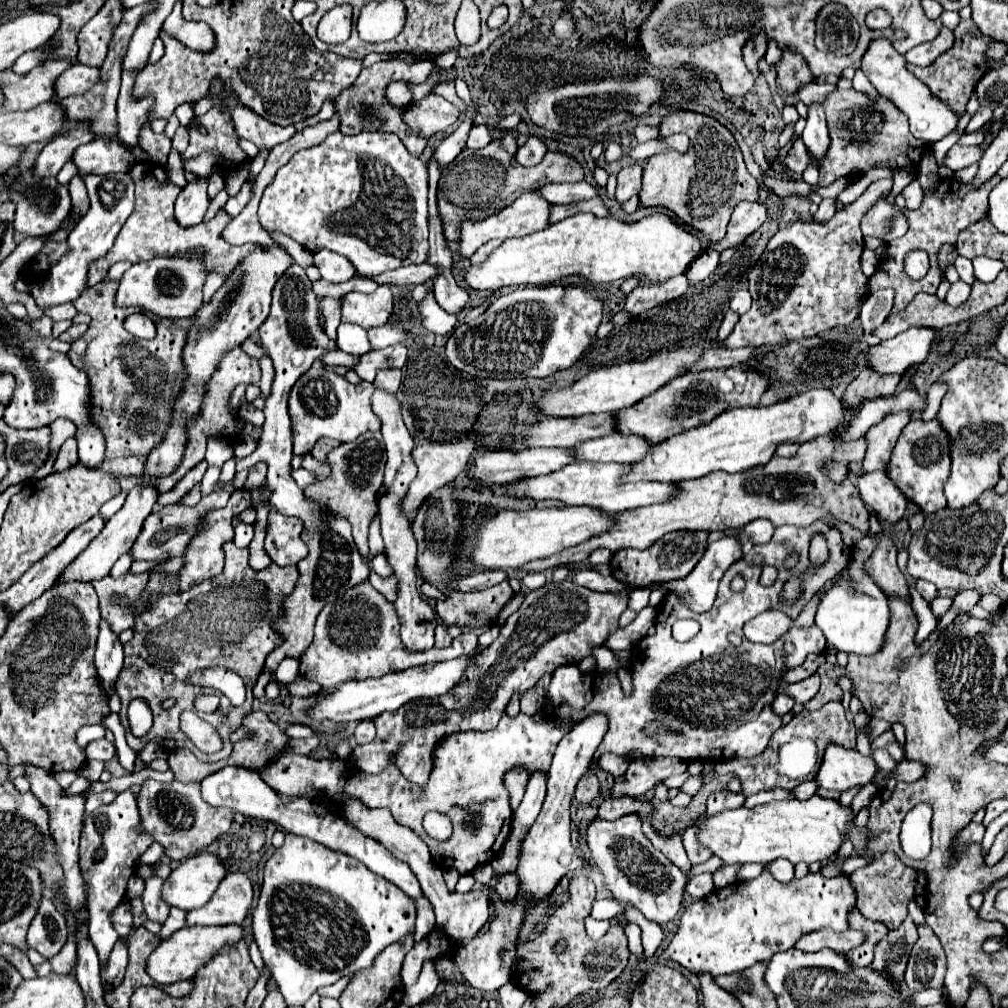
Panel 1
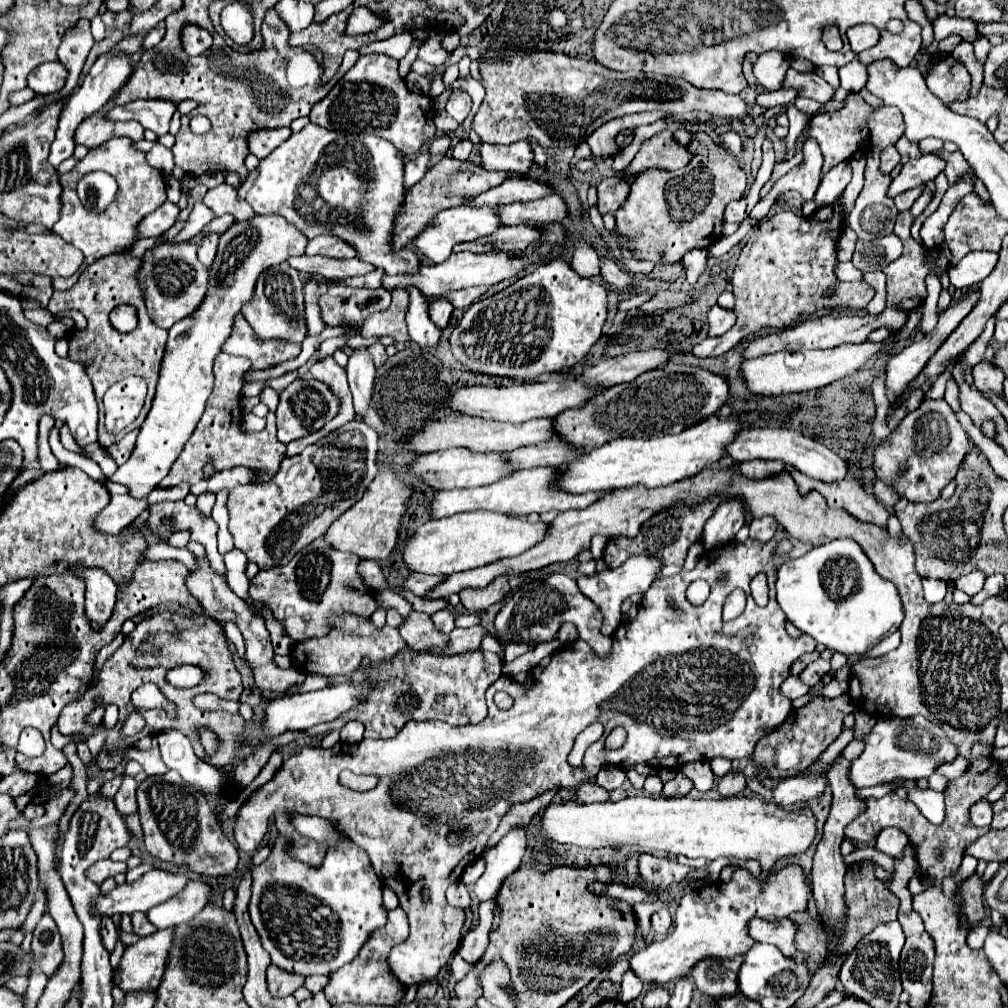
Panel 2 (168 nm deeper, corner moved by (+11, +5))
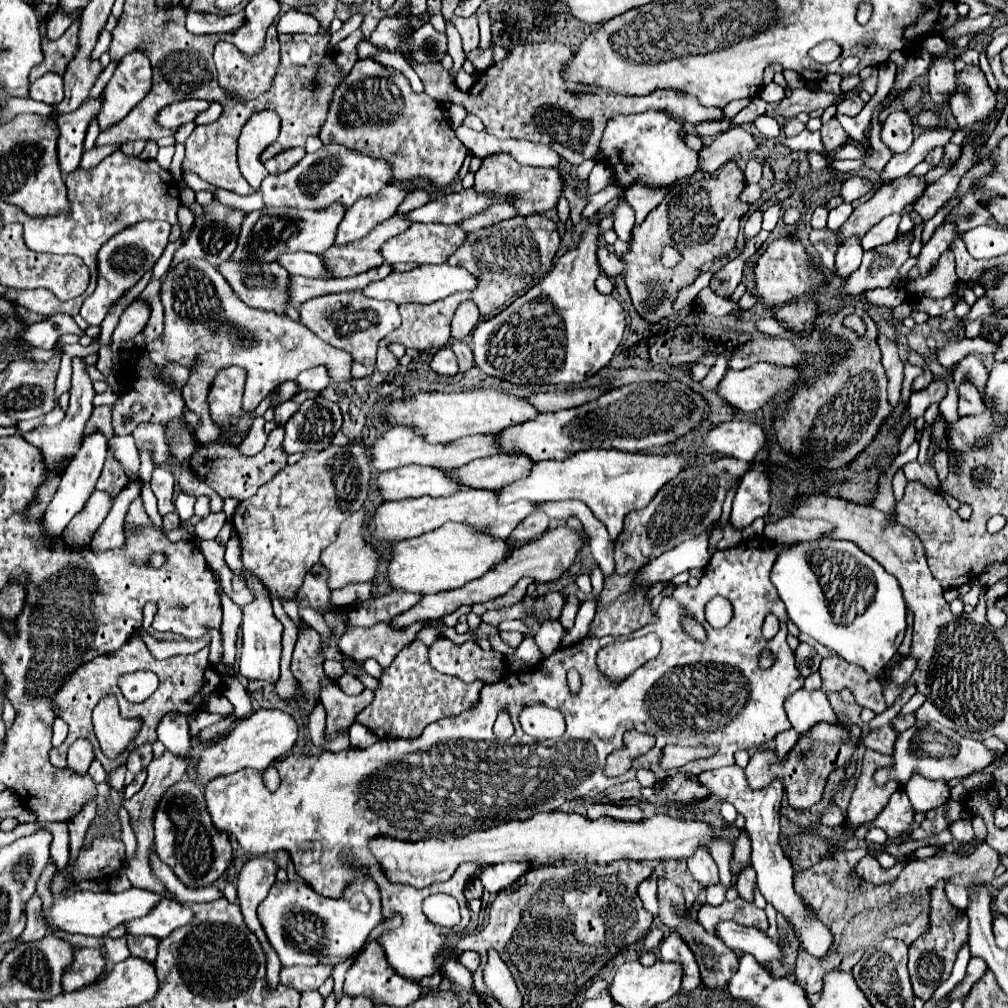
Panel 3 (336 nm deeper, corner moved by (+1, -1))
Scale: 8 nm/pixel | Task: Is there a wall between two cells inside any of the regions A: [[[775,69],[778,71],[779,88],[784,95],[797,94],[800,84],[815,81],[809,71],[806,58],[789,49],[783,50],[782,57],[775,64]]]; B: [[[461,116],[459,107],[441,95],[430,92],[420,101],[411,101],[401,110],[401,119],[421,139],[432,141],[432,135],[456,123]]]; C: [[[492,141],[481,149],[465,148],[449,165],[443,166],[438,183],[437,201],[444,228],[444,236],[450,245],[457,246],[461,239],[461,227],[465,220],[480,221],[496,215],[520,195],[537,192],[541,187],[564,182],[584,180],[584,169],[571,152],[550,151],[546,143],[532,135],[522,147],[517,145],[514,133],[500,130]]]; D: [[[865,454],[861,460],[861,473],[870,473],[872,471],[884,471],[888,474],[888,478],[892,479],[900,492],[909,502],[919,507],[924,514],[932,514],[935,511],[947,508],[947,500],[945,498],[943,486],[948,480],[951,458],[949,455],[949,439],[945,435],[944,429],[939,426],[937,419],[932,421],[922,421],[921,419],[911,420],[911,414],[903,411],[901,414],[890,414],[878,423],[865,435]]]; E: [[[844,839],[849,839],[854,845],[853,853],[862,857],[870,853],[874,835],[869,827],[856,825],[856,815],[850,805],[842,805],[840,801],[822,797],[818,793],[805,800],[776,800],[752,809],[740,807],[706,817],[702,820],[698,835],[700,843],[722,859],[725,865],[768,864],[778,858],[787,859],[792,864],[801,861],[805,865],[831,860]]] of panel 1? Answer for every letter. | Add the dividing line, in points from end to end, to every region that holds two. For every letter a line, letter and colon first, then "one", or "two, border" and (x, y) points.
A: one
B: one
C: two, border (519, 147), (515, 152), (514, 159), (522, 166), (538, 164), (548, 152)
D: two, border (910, 419), (898, 435), (887, 462), (886, 471)
E: one

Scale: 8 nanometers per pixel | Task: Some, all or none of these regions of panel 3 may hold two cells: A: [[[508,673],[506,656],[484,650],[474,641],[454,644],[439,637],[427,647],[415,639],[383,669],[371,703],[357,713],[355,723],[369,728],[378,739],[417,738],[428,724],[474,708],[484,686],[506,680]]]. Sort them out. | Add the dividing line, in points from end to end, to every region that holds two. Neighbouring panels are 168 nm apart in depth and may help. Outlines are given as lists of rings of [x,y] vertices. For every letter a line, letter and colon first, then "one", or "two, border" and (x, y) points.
A: two, border (428, 647), (428, 661), (438, 671), (464, 681), (470, 682), (480, 678), (486, 683)

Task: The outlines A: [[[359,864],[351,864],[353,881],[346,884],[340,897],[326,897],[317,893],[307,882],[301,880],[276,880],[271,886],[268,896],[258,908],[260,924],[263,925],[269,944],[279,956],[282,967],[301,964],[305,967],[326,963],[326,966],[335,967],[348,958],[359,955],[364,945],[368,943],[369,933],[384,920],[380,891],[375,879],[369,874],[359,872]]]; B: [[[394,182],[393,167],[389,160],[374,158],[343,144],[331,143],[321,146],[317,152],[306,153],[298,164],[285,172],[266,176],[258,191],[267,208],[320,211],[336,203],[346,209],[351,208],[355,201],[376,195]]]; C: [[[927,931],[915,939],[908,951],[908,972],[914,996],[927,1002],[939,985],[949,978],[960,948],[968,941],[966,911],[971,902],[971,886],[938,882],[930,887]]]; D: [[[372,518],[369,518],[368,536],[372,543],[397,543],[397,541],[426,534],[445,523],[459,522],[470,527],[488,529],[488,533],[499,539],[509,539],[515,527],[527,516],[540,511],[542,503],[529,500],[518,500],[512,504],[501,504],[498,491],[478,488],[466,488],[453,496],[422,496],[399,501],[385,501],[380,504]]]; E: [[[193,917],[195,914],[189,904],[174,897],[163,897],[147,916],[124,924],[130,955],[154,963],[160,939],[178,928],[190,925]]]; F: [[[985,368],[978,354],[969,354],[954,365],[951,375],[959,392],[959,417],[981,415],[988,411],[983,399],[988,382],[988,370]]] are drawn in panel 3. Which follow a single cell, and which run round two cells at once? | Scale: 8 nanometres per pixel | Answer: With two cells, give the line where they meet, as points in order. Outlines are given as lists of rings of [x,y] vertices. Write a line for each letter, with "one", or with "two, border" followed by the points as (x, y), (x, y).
A: one
B: one
C: two, border (943, 882), (946, 899), (965, 912)
D: one
E: two, border (127, 934), (150, 935), (159, 939)
F: two, border (958, 389), (967, 380), (977, 389), (977, 392), (982, 397)

